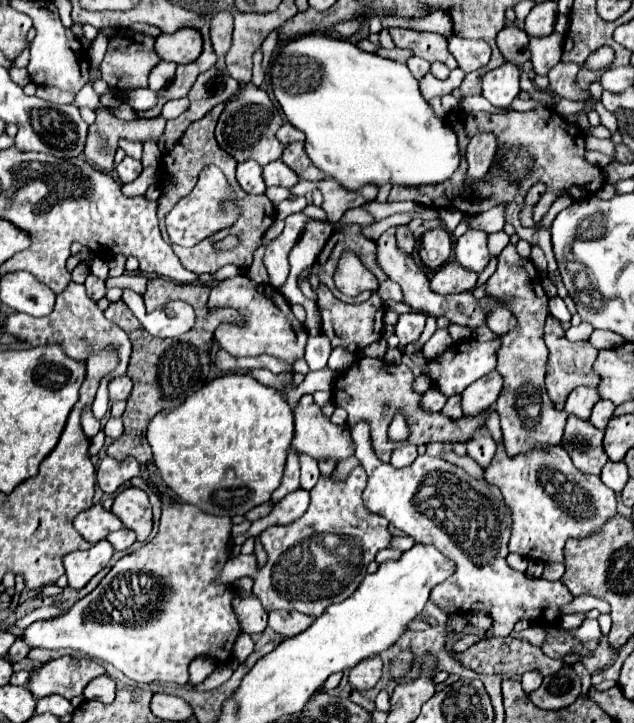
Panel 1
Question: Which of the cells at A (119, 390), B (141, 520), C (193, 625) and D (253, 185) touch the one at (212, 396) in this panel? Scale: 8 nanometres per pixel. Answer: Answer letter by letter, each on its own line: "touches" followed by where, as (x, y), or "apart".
A: apart
B: apart
C: touches (201, 508)
D: apart

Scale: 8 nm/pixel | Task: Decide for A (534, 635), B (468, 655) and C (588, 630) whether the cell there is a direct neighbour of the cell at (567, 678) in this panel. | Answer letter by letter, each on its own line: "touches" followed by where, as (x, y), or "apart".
A: apart
B: touches (555, 672)
C: apart

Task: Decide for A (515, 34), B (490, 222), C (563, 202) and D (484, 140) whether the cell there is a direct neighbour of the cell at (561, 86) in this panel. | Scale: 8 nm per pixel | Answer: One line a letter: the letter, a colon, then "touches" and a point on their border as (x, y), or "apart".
A: apart
B: apart
C: apart
D: apart

